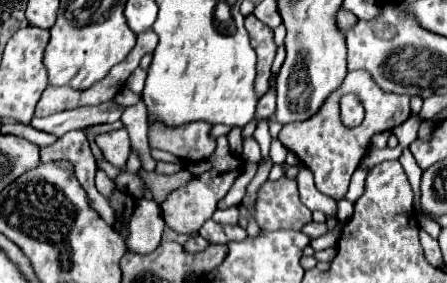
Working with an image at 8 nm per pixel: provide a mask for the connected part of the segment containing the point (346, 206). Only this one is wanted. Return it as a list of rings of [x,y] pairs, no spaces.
[[[341,199],[338,201],[338,211],[337,211],[337,218],[341,223],[345,223],[348,219],[351,218],[353,214],[353,203],[346,200]]]

